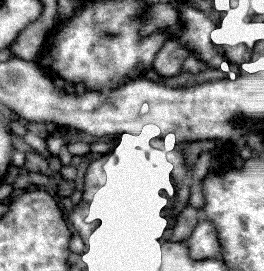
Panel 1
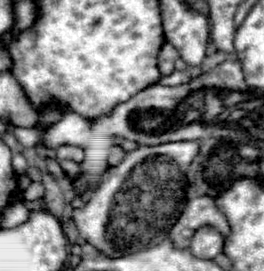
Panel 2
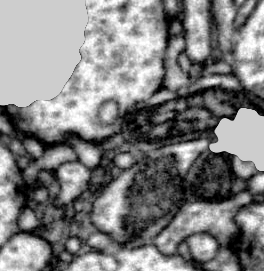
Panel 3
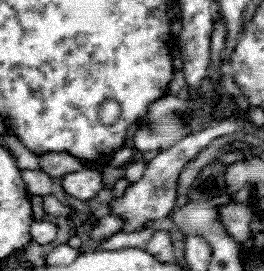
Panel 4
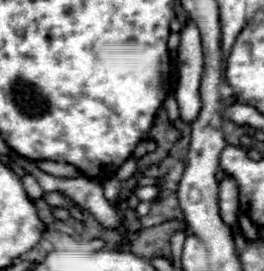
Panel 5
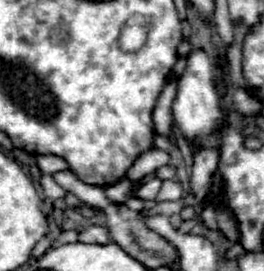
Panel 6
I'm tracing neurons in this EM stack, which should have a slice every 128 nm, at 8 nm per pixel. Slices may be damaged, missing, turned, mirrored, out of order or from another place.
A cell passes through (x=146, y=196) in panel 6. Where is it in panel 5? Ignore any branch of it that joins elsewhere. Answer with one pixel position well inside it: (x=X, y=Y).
(x=150, y=195)

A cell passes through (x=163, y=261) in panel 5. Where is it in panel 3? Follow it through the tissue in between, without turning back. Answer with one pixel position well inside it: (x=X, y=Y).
(x=217, y=217)

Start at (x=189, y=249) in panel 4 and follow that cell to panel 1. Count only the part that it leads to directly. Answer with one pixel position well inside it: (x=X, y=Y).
(x=203, y=245)

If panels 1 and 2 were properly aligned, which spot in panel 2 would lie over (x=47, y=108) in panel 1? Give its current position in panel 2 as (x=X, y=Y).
(x=38, y=105)

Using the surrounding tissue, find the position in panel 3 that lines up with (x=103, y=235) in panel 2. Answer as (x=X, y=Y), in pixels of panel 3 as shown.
(x=104, y=233)

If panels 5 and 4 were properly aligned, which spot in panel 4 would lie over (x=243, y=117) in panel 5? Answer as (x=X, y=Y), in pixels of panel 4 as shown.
(x=247, y=117)

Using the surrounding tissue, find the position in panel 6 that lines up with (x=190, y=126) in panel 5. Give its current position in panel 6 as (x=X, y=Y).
(x=196, y=116)

